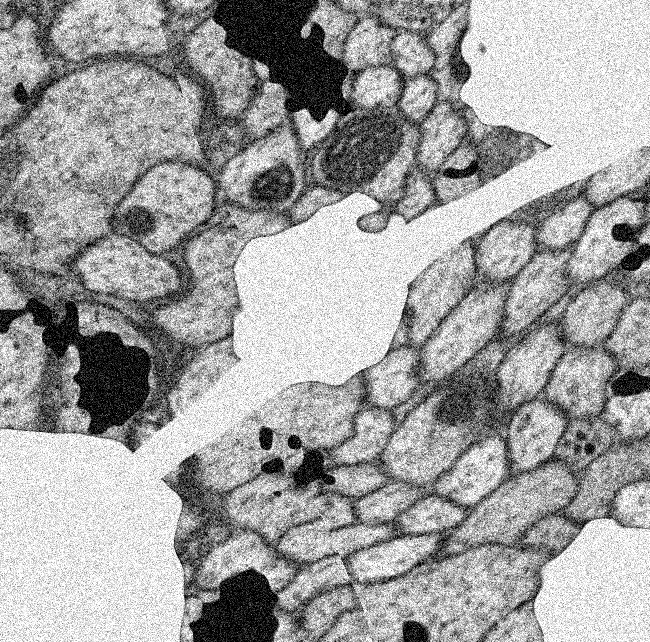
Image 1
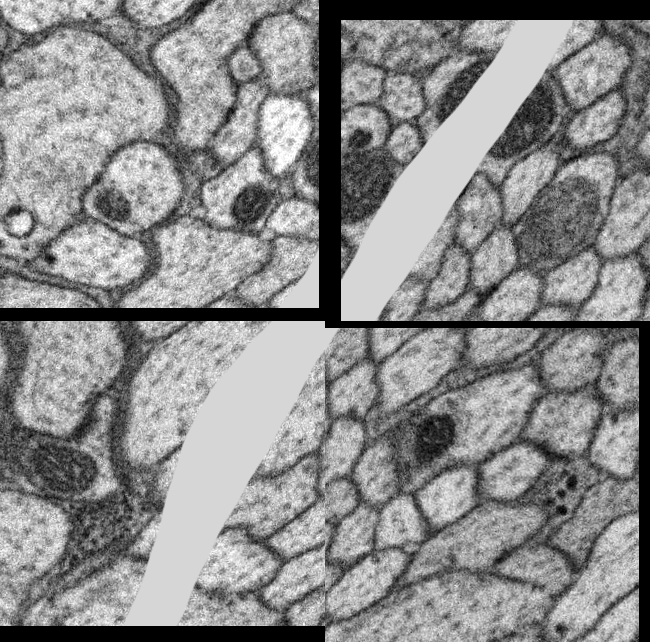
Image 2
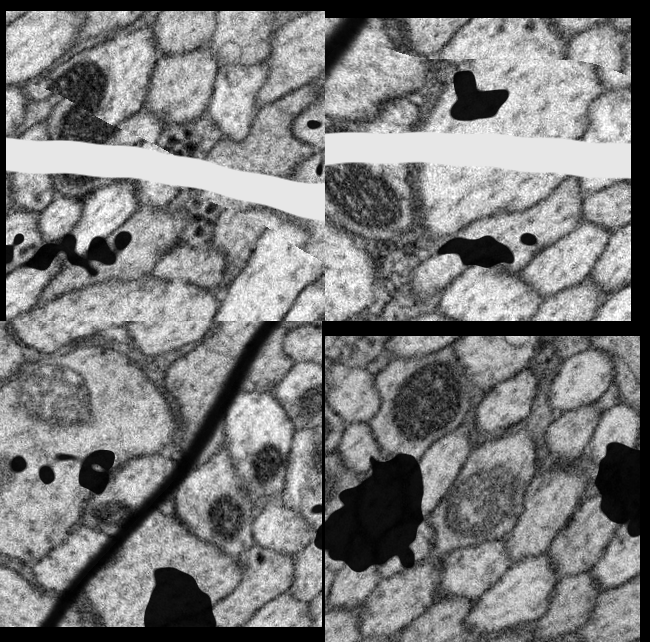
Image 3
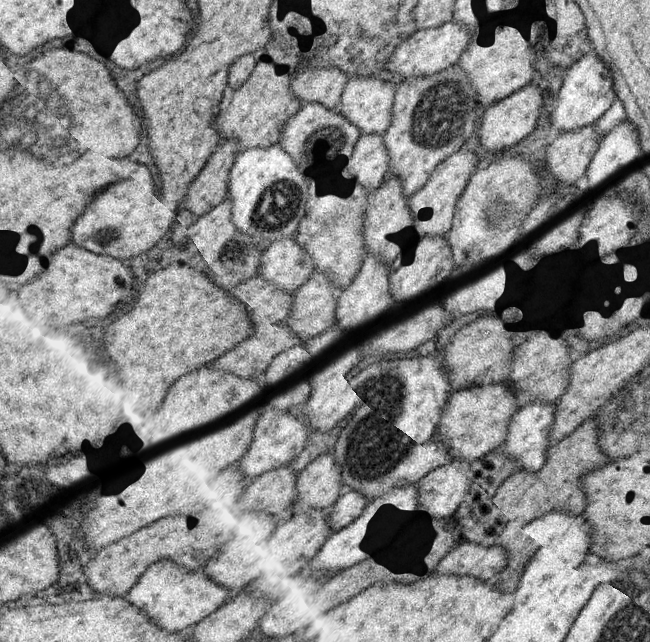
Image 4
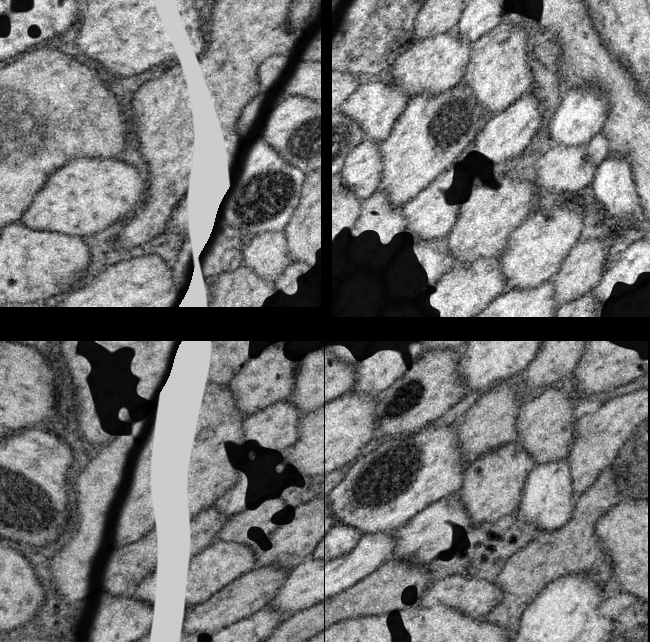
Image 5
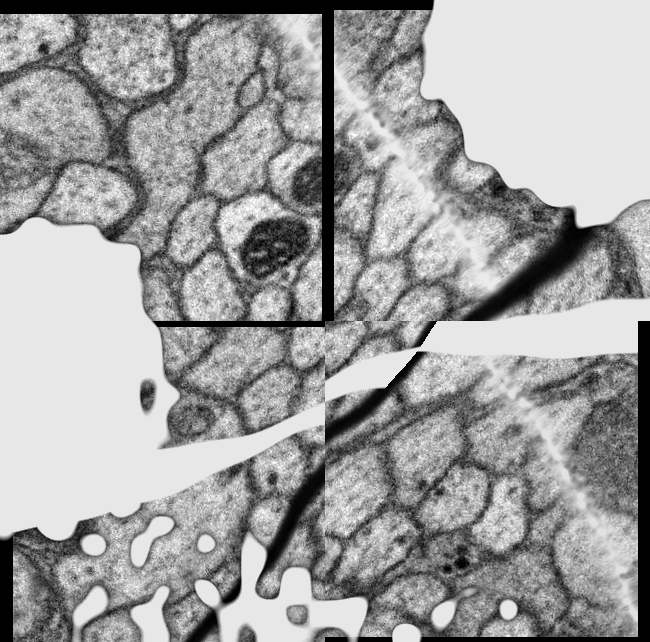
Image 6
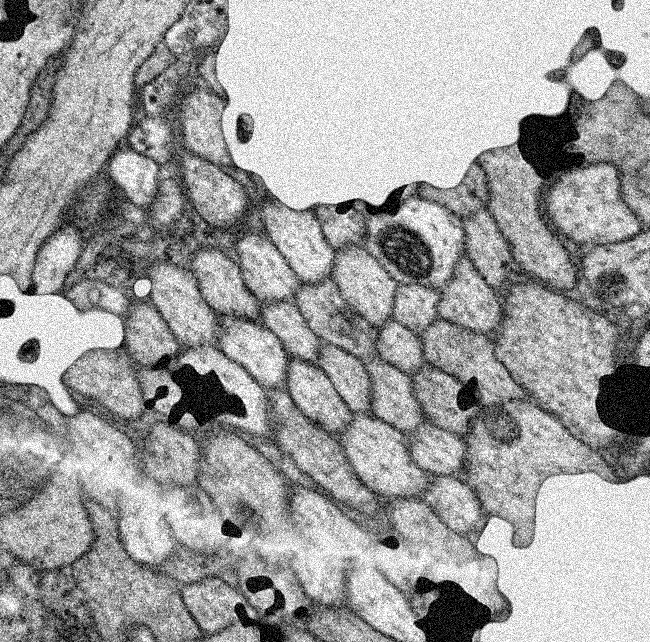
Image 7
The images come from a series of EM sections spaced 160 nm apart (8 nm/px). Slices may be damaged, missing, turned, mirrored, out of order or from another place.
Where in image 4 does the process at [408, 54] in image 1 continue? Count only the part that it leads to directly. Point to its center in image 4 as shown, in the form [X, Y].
[368, 102]

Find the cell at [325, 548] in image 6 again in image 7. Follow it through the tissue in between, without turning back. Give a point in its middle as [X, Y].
[318, 575]

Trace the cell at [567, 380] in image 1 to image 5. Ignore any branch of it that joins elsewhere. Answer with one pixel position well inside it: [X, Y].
[493, 484]

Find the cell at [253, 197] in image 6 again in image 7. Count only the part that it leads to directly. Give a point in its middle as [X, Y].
[418, 242]

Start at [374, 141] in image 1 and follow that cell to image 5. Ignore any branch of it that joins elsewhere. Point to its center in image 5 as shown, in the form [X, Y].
[311, 238]

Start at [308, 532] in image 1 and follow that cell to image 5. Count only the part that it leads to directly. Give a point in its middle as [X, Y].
[212, 570]

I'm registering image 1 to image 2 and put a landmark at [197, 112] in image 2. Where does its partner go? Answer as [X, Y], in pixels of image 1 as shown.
[206, 107]

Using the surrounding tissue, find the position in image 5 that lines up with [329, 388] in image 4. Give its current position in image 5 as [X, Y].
[348, 421]

